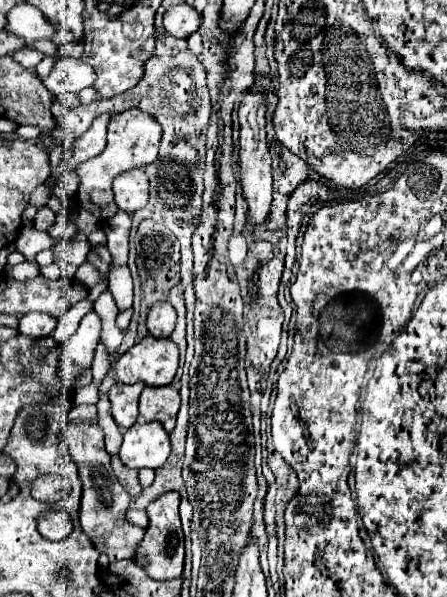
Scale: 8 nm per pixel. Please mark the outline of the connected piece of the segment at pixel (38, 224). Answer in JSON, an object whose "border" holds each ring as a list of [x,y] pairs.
{"border":[[[49,206],[39,208],[37,214],[35,214],[35,218],[33,218],[35,228],[37,228],[37,230],[43,230],[43,232],[47,232],[47,230],[53,226],[53,222],[55,222],[55,212],[53,212]]]}

